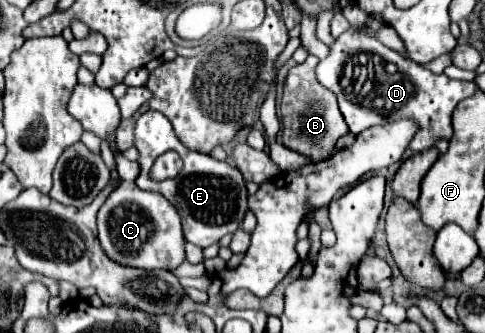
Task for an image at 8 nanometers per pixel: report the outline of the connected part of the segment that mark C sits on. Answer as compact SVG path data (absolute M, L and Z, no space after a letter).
M141 190L139 208L101 208L97 216L99 226L99 242L107 256L123 266L135 266L143 270L173 270L185 260L185 238L181 232L181 218L157 192L145 192Z

